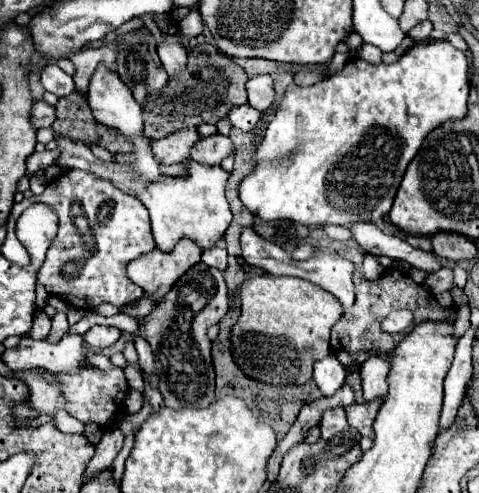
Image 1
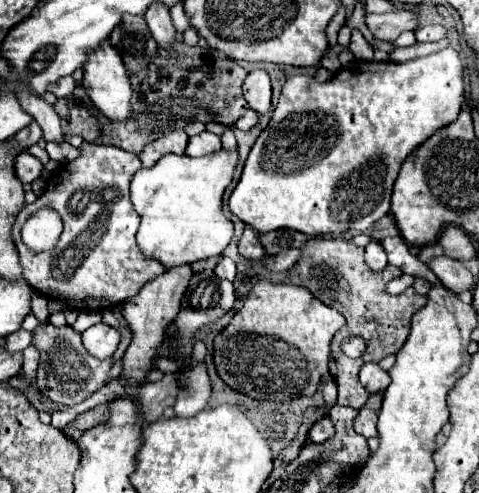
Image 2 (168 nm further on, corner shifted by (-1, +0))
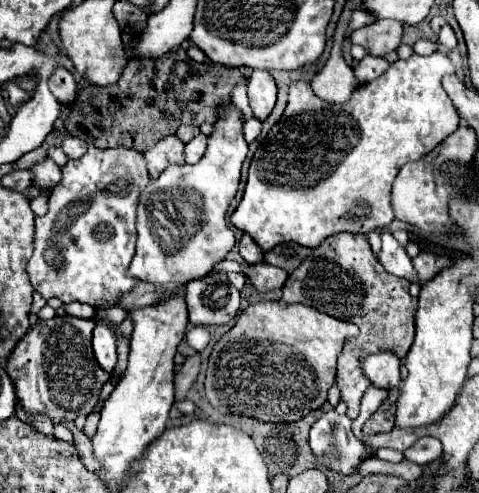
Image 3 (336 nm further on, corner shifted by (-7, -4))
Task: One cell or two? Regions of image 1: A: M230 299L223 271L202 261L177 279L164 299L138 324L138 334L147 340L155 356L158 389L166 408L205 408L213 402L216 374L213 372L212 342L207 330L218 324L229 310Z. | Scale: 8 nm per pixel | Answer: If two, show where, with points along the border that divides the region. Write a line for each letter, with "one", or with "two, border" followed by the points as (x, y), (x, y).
A: one

